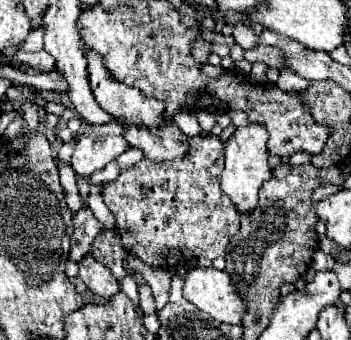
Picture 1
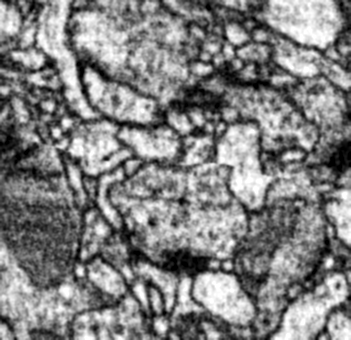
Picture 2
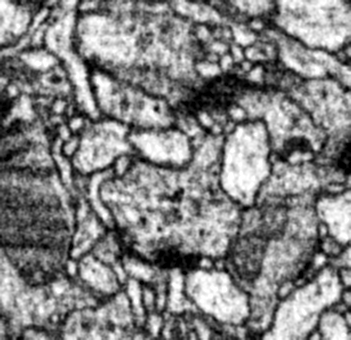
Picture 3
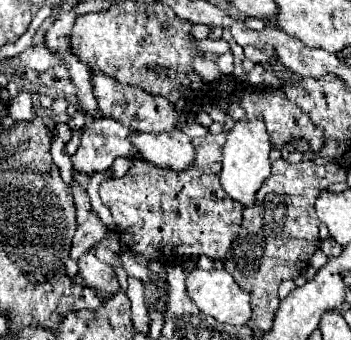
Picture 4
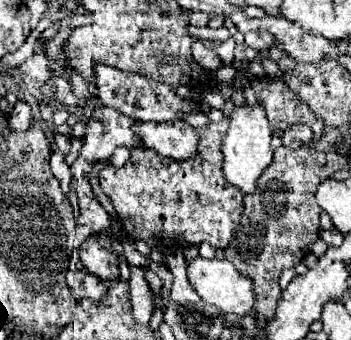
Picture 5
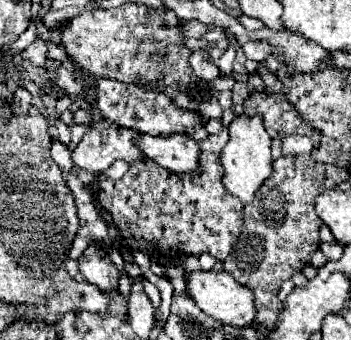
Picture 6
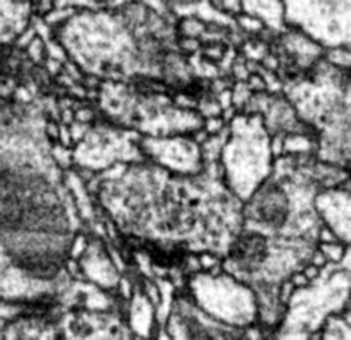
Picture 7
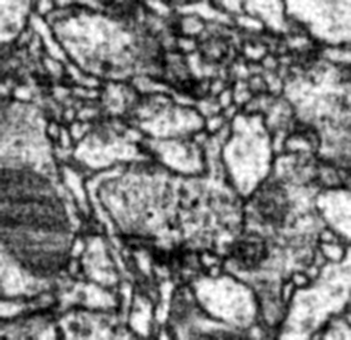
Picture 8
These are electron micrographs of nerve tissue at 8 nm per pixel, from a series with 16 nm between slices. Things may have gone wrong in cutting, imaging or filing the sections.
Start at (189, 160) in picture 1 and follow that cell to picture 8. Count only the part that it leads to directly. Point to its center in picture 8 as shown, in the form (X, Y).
(158, 210)

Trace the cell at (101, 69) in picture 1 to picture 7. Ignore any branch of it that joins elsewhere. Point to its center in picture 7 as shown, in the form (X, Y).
(155, 114)

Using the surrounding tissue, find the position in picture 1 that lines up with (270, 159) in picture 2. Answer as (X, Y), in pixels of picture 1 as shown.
(278, 161)

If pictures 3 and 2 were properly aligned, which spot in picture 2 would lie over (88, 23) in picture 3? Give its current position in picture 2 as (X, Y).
(80, 21)

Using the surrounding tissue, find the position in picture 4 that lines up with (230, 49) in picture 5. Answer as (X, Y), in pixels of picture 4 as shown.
(229, 61)

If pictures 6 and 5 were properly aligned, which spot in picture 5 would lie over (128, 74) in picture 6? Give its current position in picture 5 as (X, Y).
(129, 62)

